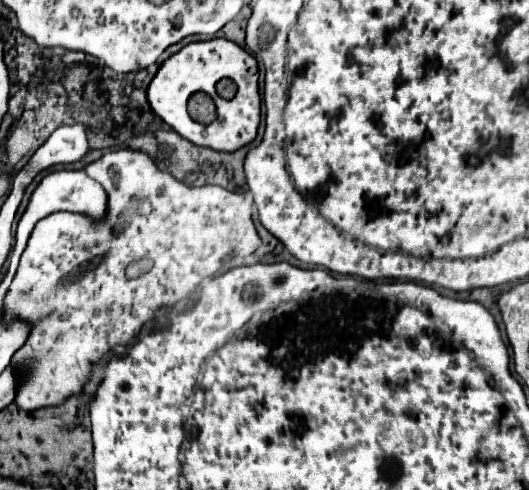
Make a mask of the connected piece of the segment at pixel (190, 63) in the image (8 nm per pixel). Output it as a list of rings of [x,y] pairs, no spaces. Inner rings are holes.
[[[207,39],[207,41],[193,41],[185,45],[179,53],[165,59],[153,77],[149,89],[147,89],[147,101],[155,115],[159,115],[171,129],[175,129],[181,137],[189,139],[195,145],[211,147],[215,151],[235,151],[247,143],[251,143],[257,135],[257,127],[261,121],[261,97],[257,89],[257,59],[241,49],[237,43],[229,39]],[[223,77],[229,77],[237,83],[237,93],[231,101],[221,99],[215,93],[215,83]],[[203,91],[209,93],[219,109],[219,117],[225,119],[223,123],[213,125],[201,125],[195,123],[187,113],[187,99],[191,93]]]

